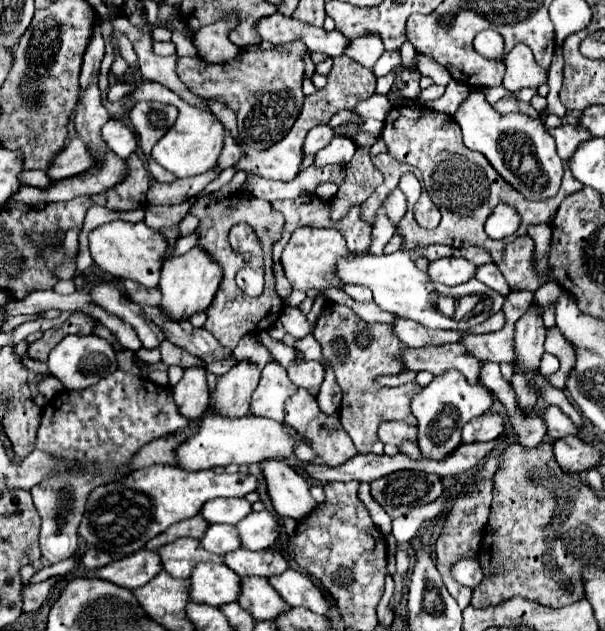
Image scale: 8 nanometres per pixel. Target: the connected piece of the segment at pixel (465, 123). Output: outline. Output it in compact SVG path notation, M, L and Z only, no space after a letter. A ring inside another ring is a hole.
M471 92L453 118L463 130L463 144L469 150L481 152L491 166L527 200L547 200L557 194L563 178L563 160L559 158L555 140L551 140L551 134L541 118L531 118L521 112L503 116L487 104L481 92ZM519 148L539 148L539 164L531 166L529 162L523 162Z

